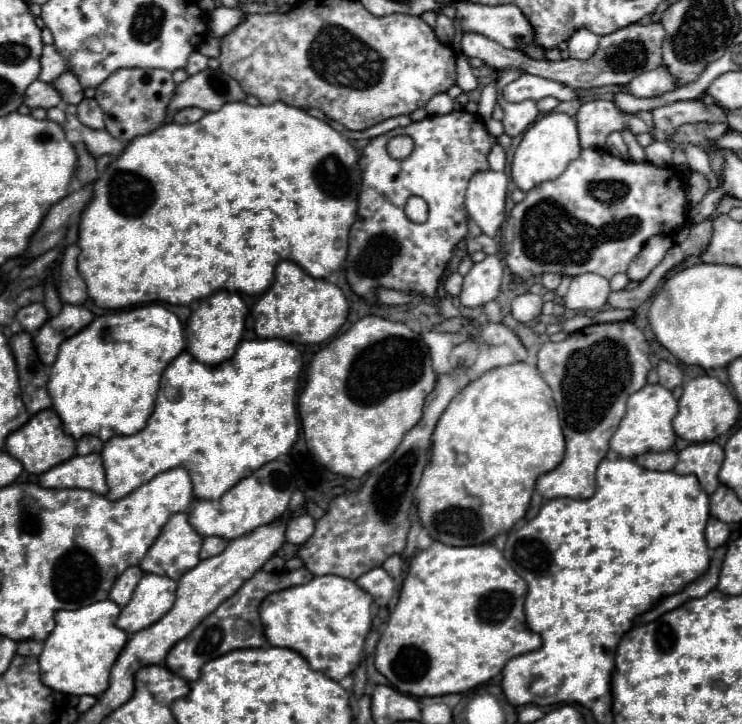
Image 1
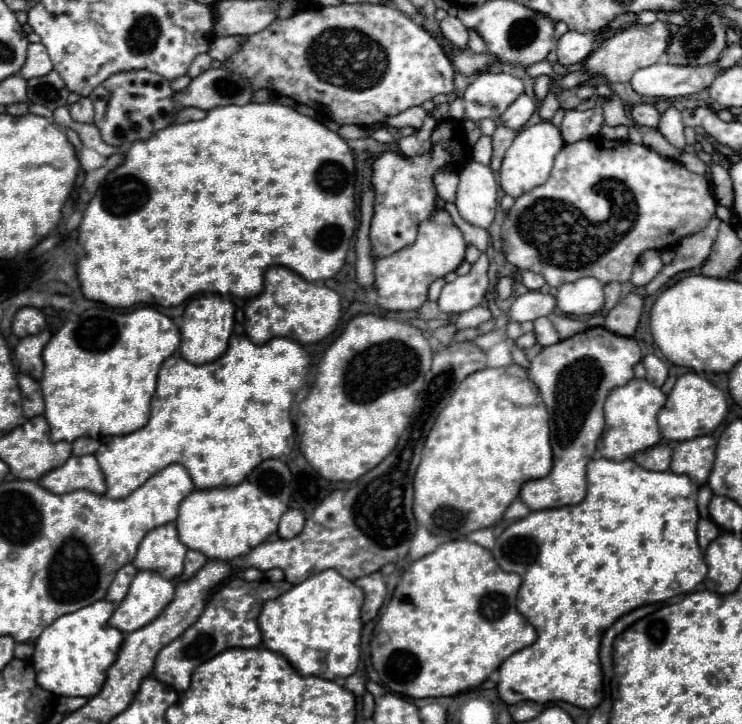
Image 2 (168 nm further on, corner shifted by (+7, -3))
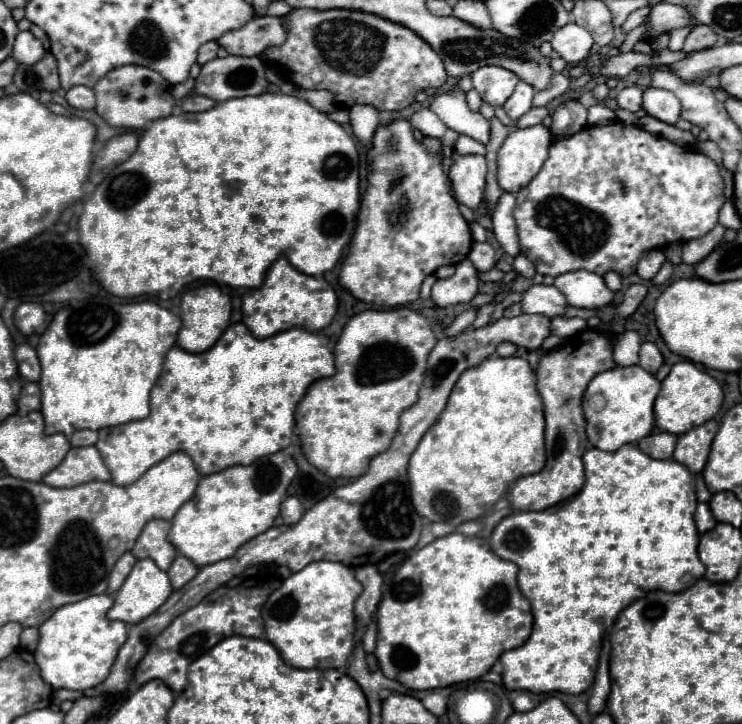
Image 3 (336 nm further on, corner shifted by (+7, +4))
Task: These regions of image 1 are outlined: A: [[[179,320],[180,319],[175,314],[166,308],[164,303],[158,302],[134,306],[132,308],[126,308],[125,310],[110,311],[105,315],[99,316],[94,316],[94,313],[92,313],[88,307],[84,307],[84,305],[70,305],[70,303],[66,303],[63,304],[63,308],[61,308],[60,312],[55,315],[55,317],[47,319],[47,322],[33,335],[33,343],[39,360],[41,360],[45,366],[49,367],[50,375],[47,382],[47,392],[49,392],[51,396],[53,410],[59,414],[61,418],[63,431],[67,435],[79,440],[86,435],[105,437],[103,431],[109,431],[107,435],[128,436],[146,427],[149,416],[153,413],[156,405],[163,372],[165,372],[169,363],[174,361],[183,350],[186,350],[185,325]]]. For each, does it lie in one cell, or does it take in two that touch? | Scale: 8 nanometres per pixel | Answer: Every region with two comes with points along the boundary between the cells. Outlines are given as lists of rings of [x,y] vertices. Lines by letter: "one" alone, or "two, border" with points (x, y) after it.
A: two, border (94, 316), (88, 324), (72, 336), (69, 336), (58, 347), (55, 360), (49, 367)

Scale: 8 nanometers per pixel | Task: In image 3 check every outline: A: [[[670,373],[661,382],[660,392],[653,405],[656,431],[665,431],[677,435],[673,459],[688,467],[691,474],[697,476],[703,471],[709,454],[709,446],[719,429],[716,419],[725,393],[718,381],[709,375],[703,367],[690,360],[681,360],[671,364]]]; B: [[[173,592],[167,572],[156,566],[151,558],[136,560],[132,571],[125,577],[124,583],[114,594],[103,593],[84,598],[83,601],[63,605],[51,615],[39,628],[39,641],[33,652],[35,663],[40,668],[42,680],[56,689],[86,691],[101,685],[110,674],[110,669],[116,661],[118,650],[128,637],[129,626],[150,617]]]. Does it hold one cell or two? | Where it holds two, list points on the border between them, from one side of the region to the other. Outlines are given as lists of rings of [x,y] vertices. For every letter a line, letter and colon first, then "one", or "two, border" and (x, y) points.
A: two, border (715, 418), (705, 420), (701, 424), (697, 424), (686, 432), (677, 435)
B: two, border (113, 594), (112, 605), (106, 615), (109, 619), (121, 620), (128, 626)

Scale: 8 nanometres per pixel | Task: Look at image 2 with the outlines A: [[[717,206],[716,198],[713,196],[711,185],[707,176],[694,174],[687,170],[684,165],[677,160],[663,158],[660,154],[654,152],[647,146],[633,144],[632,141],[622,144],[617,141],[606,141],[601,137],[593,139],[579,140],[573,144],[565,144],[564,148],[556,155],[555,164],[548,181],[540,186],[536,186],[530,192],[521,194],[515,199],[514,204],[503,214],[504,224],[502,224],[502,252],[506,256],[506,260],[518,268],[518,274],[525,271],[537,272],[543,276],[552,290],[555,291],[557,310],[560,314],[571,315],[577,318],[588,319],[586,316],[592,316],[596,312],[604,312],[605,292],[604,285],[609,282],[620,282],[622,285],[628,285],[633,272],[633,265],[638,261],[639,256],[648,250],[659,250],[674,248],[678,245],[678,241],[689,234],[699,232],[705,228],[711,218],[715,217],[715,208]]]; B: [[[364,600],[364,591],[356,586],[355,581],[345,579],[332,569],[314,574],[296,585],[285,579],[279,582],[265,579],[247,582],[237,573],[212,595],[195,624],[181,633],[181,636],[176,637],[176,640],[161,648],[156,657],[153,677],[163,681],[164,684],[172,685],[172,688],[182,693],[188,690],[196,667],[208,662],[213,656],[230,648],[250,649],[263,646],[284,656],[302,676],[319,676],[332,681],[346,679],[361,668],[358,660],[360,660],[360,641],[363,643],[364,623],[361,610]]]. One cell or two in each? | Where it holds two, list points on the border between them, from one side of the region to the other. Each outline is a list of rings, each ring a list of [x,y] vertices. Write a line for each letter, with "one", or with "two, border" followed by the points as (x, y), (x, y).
A: two, border (603, 285), (597, 279), (585, 276), (574, 281), (564, 282), (555, 291)
B: two, border (292, 587), (266, 600), (261, 605), (257, 616), (257, 626), (262, 645)

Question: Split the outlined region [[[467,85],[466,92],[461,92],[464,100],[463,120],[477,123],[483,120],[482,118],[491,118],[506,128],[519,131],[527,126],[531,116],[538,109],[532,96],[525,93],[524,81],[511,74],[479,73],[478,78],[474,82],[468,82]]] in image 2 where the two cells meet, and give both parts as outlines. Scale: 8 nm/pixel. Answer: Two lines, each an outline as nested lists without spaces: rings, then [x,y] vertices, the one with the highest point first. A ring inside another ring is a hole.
[[[479,73],[474,82],[468,82],[466,92],[461,92],[464,100],[463,120],[478,122],[482,118],[499,121],[510,104],[524,91],[524,81],[511,74]]]
[[[522,93],[500,116],[499,124],[511,130],[519,131],[521,128],[527,126],[528,121],[536,109],[538,107],[532,96]]]

